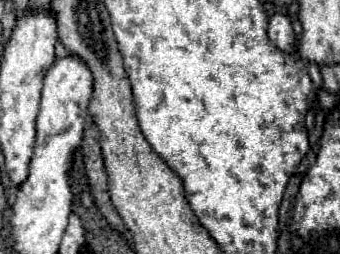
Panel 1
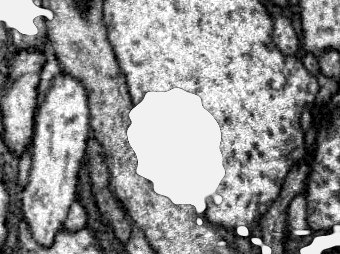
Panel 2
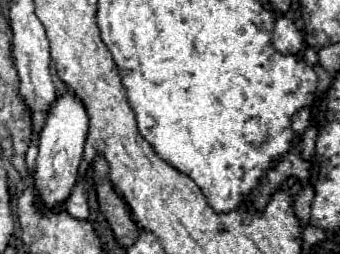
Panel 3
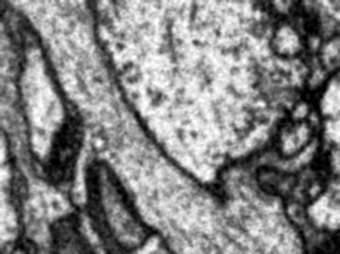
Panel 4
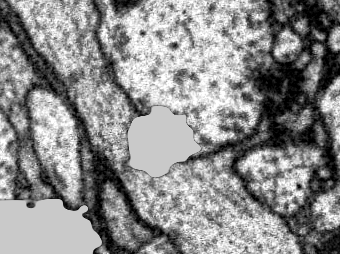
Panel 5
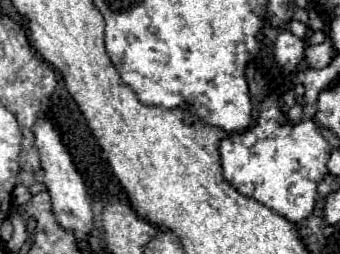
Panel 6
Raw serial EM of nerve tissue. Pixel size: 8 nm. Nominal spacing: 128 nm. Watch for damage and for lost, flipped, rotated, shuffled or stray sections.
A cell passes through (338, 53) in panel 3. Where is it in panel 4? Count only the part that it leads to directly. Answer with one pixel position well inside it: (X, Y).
(332, 54)

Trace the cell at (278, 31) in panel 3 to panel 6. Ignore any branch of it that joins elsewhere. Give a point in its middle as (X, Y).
(289, 51)

